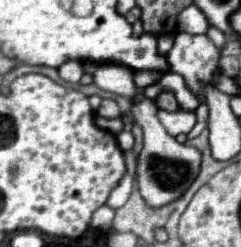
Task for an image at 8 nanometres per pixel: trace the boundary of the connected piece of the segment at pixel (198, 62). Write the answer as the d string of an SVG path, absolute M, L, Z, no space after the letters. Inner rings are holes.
M182 31L176 33L174 47L166 55L166 63L170 63L170 71L180 73L184 77L184 81L186 81L186 87L190 87L190 91L194 91L194 95L198 95L200 101L198 111L194 111L197 124L187 135L188 139L198 136L207 127L209 113L203 90L206 83L214 81L214 75L218 71L218 61L220 61L220 49L210 41L208 35L188 35L188 33L182 33Z

